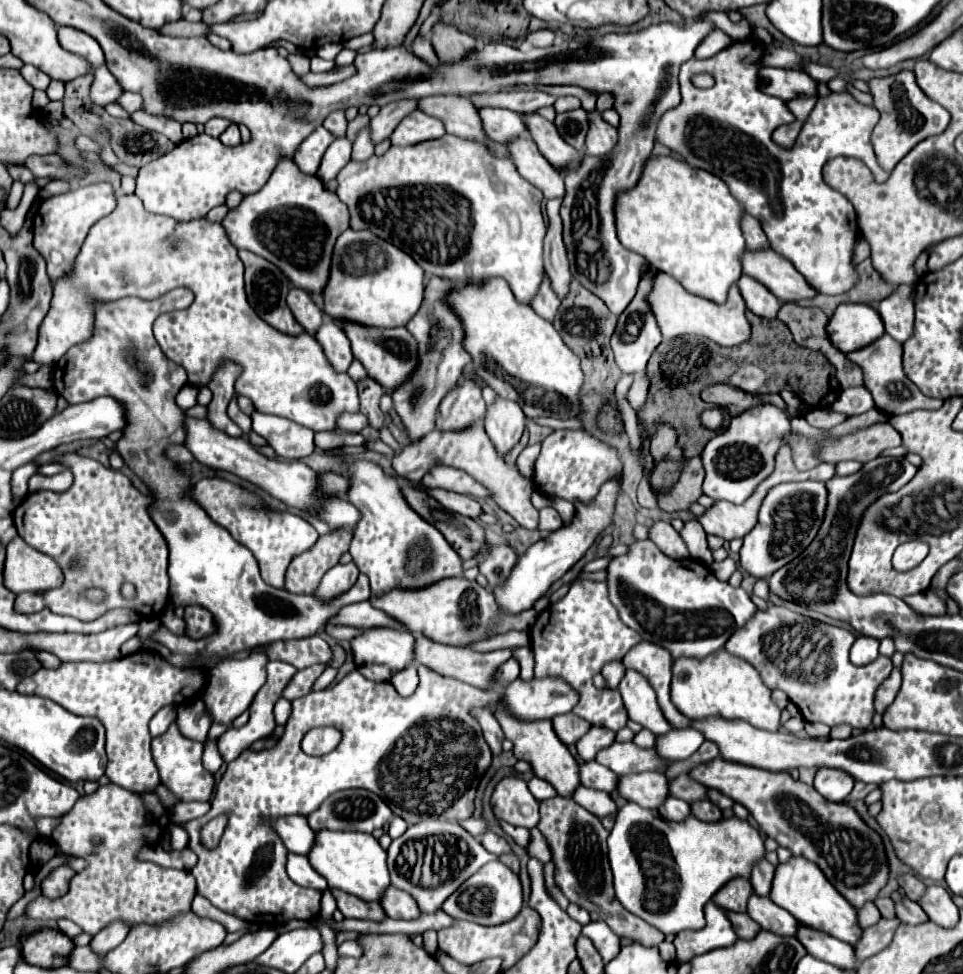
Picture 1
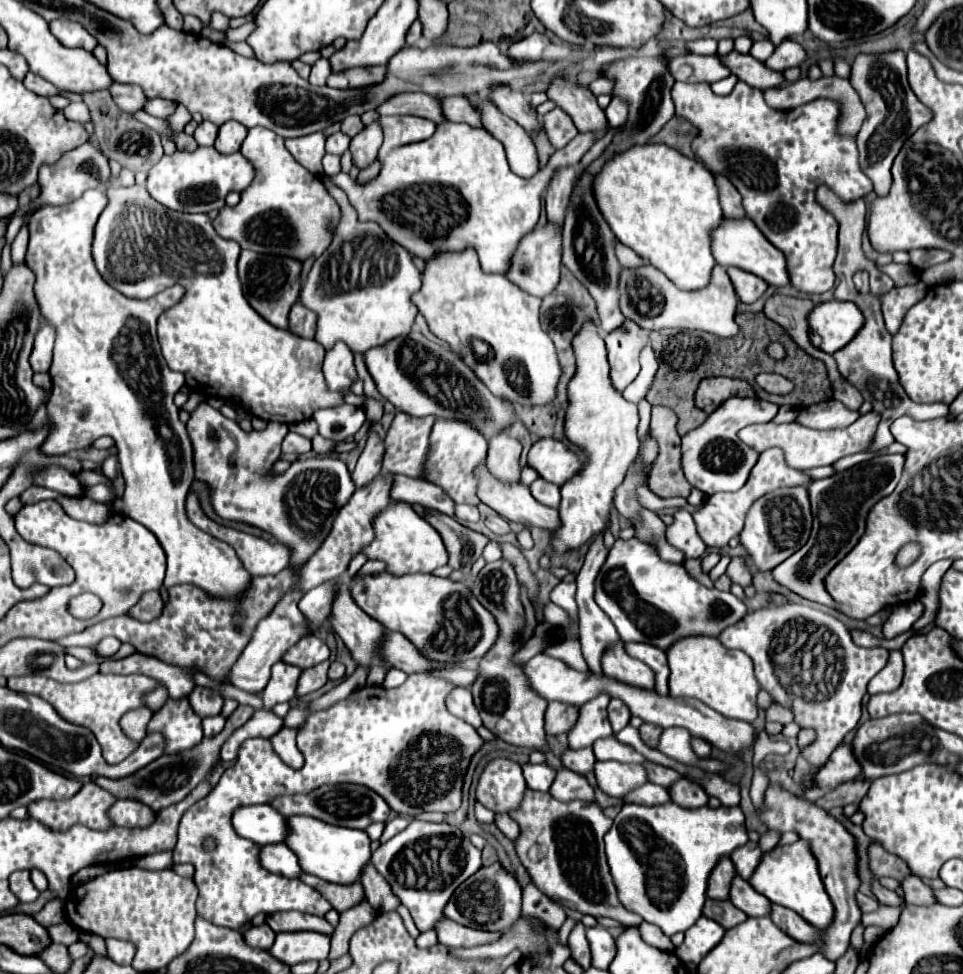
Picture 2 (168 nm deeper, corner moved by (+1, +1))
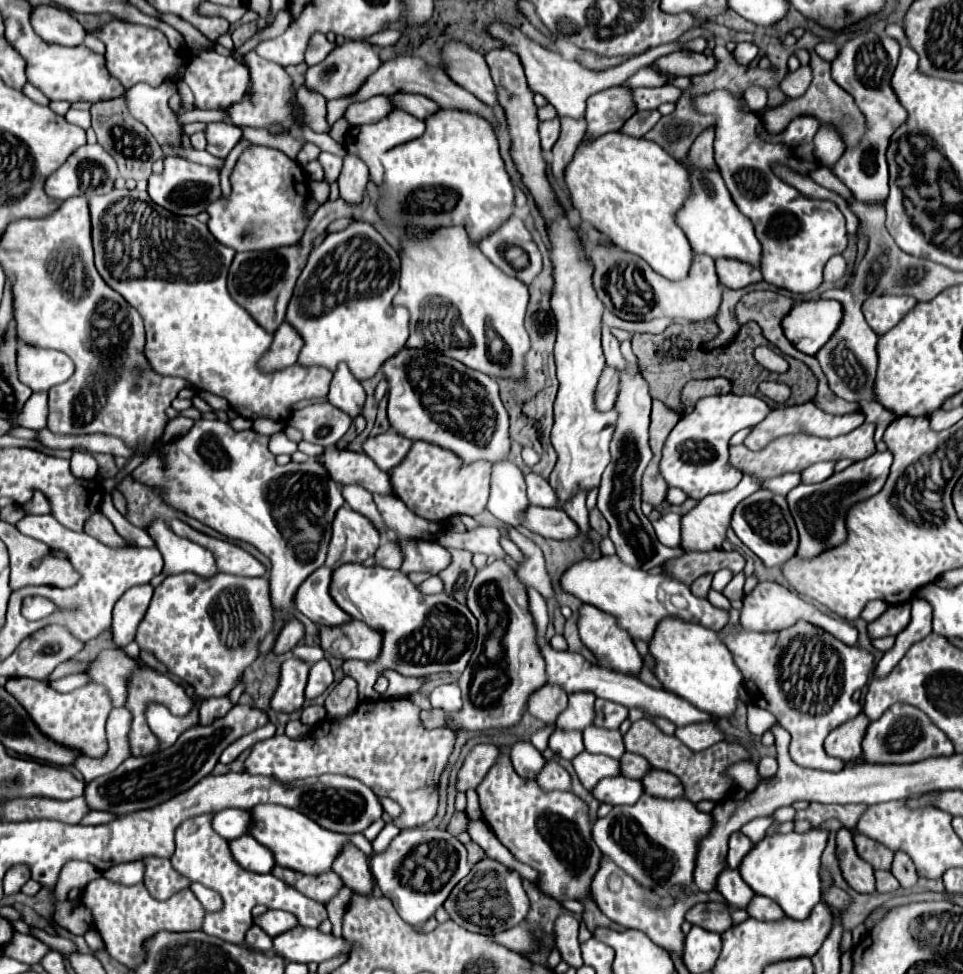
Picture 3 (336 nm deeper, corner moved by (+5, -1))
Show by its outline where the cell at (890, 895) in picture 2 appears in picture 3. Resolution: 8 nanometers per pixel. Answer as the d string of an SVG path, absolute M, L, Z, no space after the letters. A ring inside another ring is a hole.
M842 827L836 833L836 857L840 863L842 877L846 883L858 893L872 893L874 891L874 869L862 861L854 849L852 833Z

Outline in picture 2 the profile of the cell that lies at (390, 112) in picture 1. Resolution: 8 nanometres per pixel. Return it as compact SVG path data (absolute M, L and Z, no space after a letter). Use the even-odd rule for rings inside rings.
M378 121L366 125L356 137L352 137L350 151L352 151L354 165L358 165L362 169L368 163L372 163L382 145L382 137L384 137L384 133L382 133L382 125Z

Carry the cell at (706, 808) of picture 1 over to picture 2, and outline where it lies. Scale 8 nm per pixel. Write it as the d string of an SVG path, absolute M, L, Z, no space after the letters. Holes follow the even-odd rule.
M680 779L678 783L674 783L670 787L670 797L674 799L674 803L686 809L698 809L708 805L708 793L704 791L704 787L688 779Z

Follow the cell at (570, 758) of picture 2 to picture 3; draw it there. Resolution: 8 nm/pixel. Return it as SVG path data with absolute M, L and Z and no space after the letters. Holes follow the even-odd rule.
M554 729L554 733L550 735L550 743L548 747L558 753L564 759L574 759L578 753L584 751L584 743L582 743L582 733L566 733L564 729Z

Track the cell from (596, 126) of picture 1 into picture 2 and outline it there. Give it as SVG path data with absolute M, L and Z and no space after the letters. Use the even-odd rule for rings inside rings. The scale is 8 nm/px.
M552 81L546 93L558 107L562 107L572 117L580 133L594 133L598 141L610 131L608 119L588 87L578 87L568 81Z

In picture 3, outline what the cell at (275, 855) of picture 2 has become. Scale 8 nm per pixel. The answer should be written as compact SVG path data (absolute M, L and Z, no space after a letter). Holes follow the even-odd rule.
M238 837L238 841L228 841L228 845L230 853L234 853L234 859L244 869L254 873L270 873L276 865L270 849L260 845L254 837Z

